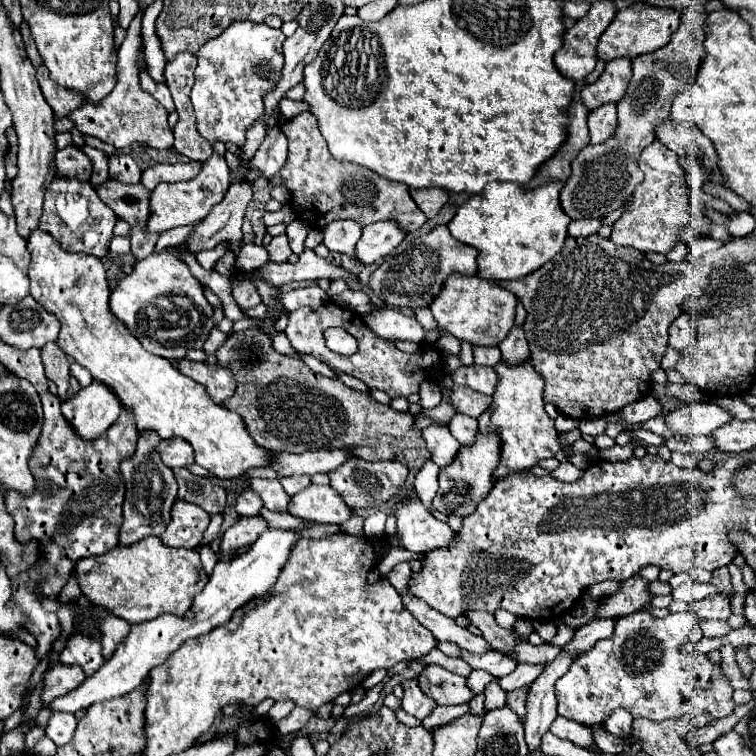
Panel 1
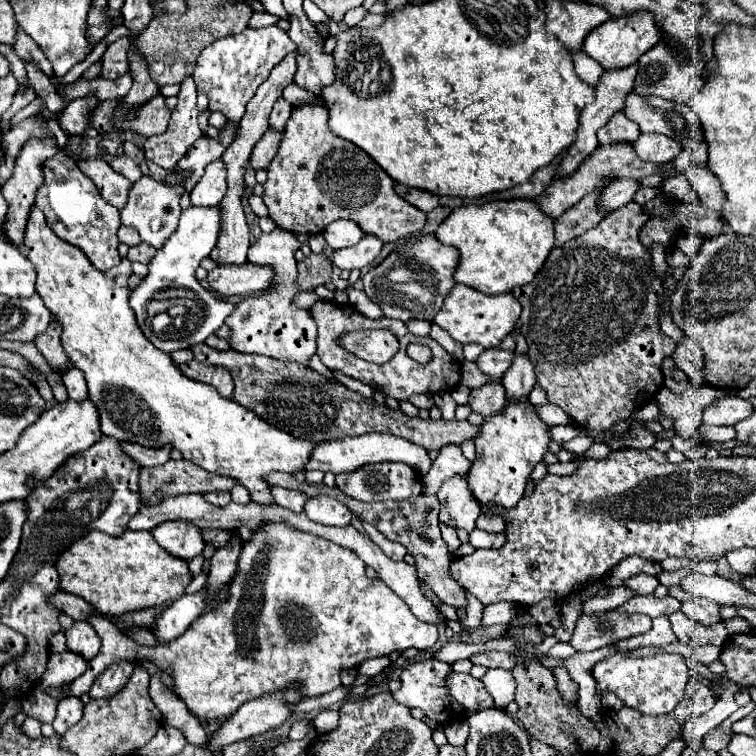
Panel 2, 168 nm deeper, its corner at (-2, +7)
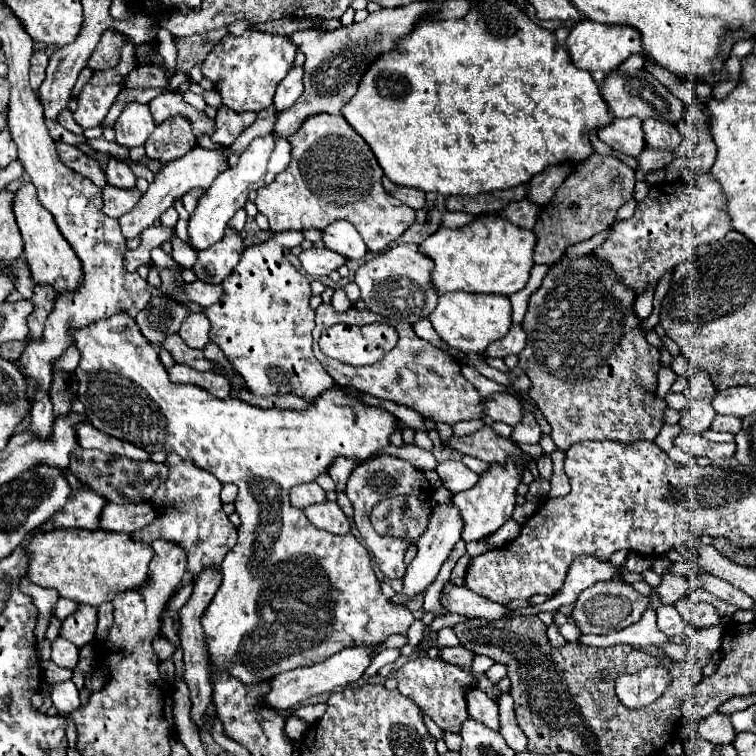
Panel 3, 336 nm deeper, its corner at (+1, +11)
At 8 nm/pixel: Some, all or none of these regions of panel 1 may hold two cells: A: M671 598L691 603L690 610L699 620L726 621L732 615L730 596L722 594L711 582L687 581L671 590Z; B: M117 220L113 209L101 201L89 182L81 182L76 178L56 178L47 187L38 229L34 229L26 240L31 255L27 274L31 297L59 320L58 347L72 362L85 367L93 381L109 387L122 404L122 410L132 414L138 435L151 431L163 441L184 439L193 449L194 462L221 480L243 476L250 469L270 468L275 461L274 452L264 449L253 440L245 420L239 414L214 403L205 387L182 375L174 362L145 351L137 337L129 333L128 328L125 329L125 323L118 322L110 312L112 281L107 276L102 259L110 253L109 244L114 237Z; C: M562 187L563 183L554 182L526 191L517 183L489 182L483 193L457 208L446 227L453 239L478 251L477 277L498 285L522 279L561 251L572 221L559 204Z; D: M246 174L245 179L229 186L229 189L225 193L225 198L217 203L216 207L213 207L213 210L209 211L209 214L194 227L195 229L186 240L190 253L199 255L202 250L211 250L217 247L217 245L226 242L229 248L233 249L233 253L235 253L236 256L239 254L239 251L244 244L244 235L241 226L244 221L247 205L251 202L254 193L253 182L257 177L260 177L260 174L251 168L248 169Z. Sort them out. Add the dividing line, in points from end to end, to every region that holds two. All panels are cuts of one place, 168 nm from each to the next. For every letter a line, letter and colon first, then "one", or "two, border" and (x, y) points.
A: two, border (720, 594), (712, 594), (708, 597), (694, 600), (691, 603)
B: two, border (38, 228), (48, 233), (67, 251), (84, 252), (101, 260)
C: one
D: one

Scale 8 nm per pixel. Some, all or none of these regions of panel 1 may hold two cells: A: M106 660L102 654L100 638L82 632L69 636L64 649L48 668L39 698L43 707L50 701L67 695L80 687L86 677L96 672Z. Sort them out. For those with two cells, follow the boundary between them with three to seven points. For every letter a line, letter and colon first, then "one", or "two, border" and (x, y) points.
A: two, border (55, 660), (66, 664), (78, 665), (86, 676)

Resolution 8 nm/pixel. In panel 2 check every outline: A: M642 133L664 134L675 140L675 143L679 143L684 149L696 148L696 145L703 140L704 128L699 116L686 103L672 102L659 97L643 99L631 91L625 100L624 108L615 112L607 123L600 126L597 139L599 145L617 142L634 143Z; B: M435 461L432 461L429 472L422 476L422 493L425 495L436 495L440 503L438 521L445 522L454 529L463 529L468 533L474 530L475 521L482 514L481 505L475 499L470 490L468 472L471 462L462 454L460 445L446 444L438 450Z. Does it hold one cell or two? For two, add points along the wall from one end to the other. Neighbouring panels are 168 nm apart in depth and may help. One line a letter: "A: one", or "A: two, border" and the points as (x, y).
A: two, border (622, 110), (638, 125), (642, 132)
B: two, border (467, 475), (458, 473), (448, 477), (442, 482), (436, 491), (436, 495)

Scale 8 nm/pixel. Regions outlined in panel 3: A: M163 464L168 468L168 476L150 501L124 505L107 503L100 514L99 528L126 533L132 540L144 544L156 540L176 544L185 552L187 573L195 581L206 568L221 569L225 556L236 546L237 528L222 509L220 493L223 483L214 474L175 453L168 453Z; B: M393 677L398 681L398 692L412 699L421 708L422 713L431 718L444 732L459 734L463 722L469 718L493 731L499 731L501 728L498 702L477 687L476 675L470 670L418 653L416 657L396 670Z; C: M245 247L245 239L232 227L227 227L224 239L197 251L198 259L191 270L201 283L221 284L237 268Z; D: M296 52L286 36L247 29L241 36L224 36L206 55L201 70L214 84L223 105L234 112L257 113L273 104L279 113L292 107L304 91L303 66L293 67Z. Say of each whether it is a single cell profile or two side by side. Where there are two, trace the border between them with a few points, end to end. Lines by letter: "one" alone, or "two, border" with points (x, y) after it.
A: two, border (148, 501), (154, 506), (157, 513), (149, 523), (137, 529), (131, 535)
B: two, border (476, 687), (471, 688), (465, 695), (466, 711), (469, 717)
C: one
D: two, border (292, 66), (277, 84), (272, 98), (273, 103)

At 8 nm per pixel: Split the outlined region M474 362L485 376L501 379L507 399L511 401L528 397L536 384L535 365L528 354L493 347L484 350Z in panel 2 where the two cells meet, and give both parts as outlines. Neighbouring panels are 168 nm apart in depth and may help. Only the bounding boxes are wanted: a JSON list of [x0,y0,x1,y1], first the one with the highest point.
[[474,347,514,380],[501,352,536,401]]

